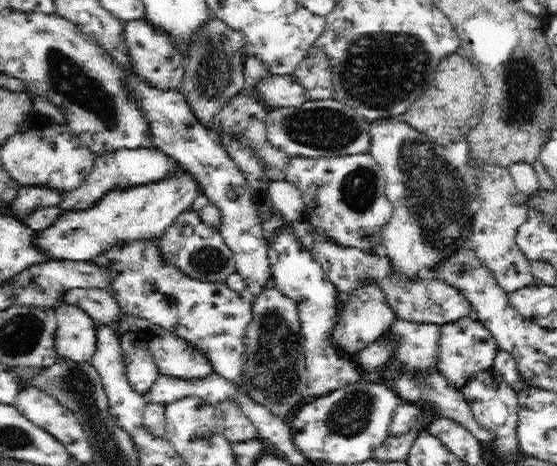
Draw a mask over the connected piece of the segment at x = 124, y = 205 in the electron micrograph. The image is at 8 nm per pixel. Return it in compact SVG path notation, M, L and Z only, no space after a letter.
M182 166L178 172L163 181L131 186L125 190L113 188L105 196L97 199L93 206L81 210L63 211L51 227L37 231L35 244L41 253L49 254L57 261L89 261L122 241L157 238L177 220L177 217L191 210L197 198L203 195L203 188Z

